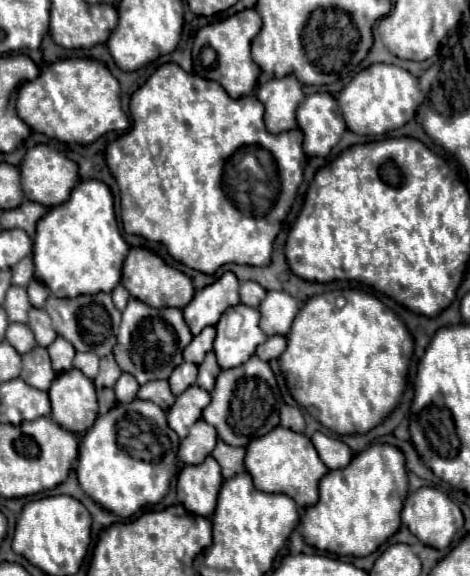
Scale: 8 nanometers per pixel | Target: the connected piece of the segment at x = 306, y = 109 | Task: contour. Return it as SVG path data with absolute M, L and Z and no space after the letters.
M328 92L306 96L298 106L296 120L304 132L304 152L308 156L326 158L346 130L338 102Z

